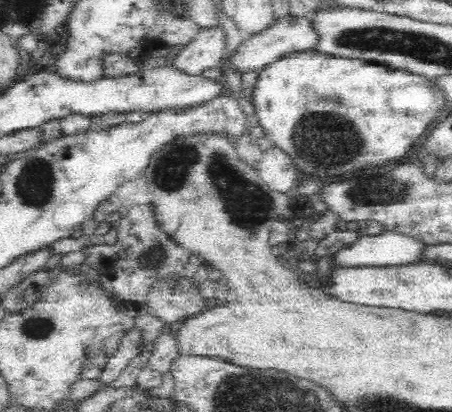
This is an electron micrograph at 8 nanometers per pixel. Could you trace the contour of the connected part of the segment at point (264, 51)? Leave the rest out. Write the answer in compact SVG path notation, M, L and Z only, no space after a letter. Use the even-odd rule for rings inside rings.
M291 14L277 18L276 24L272 28L268 28L266 32L256 34L256 36L245 37L244 41L229 59L219 66L238 69L242 73L246 71L260 72L268 64L272 64L279 58L292 54L292 52L304 52L315 49L318 40L320 40L320 33L314 27L314 23L312 23L309 16L296 17Z

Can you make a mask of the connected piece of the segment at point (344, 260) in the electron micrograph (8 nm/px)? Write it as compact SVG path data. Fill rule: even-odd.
M399 232L363 234L350 246L333 254L335 267L389 267L422 260L425 245Z

